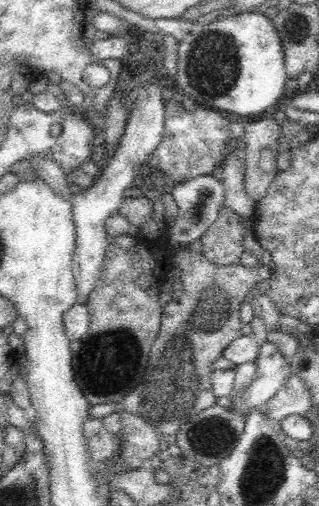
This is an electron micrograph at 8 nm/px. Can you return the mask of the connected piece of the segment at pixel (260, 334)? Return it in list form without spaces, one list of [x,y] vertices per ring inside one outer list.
[[[255,315],[241,337],[227,347],[222,357],[231,360],[236,365],[247,363],[247,361],[256,361],[263,343],[268,342],[267,333],[263,320]]]

